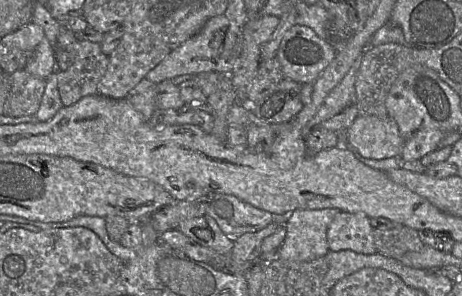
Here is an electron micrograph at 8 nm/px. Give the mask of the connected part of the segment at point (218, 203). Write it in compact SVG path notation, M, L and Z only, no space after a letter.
M224 193L210 195L206 215L213 217L221 230L232 238L257 232L275 221L272 213Z

